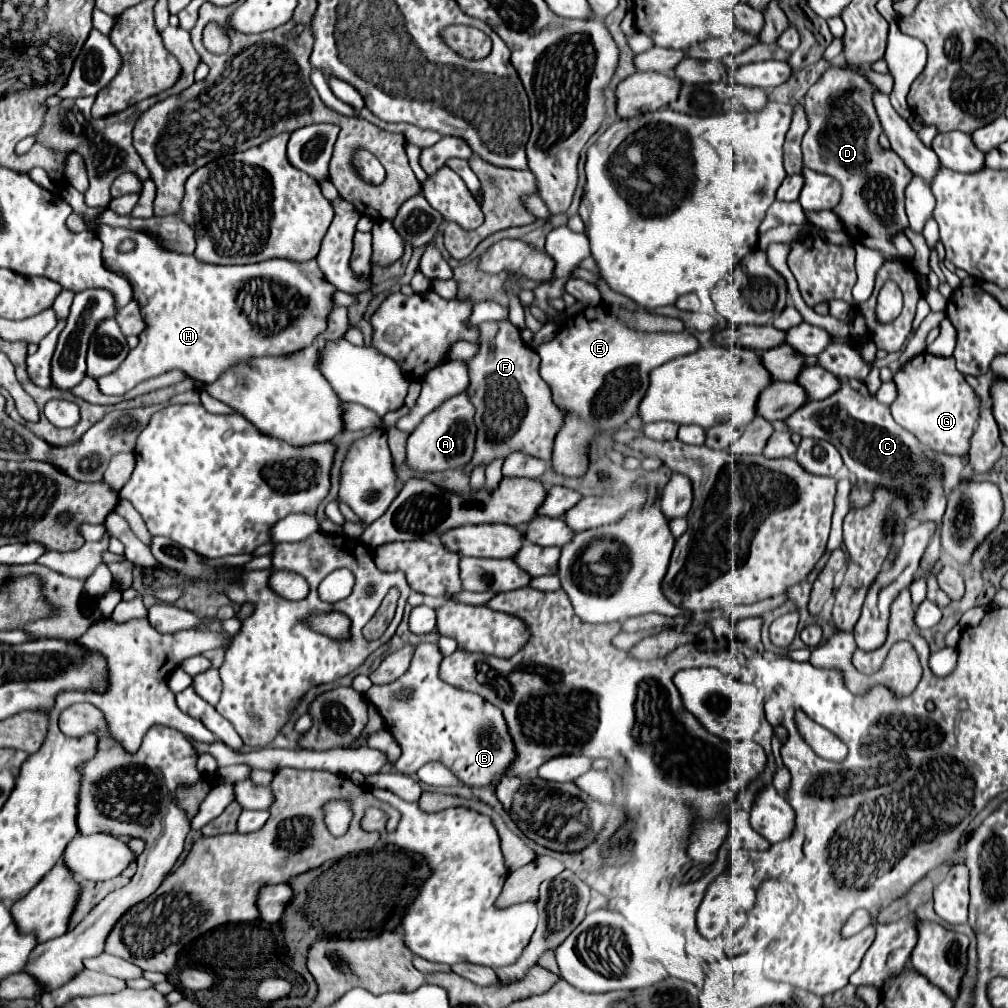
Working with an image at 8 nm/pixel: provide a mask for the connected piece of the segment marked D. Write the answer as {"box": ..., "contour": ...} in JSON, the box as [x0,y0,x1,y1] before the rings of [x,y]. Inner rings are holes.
{"box":[802,65,912,261],"contour":[[[830,65],[804,97],[810,127],[802,139],[802,153],[806,169],[828,173],[840,183],[842,197],[832,213],[838,215],[850,239],[880,251],[884,261],[896,261],[900,255],[892,237],[908,227],[904,189],[912,171],[894,151],[880,147],[878,135],[882,133],[882,125],[872,105],[872,93],[874,85],[866,77],[854,73],[850,65]]]}

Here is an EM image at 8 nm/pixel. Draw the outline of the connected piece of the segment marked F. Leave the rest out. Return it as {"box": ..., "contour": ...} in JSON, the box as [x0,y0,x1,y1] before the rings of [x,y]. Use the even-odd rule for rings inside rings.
{"box":[464,319,564,473],"contour":[[[510,319],[482,323],[480,341],[478,355],[468,361],[470,385],[466,389],[476,407],[478,437],[476,453],[464,471],[470,473],[478,463],[488,465],[496,457],[506,457],[512,451],[526,451],[550,461],[552,441],[556,439],[560,425],[564,425],[564,415],[552,401],[548,385],[540,379],[540,359],[536,351],[520,339],[520,331],[510,323]]]}

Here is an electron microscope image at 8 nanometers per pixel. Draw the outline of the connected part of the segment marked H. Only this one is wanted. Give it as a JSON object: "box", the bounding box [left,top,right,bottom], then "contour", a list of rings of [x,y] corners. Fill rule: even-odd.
{"box":[98,225,336,395],"contour":[[[100,225],[98,239],[104,245],[104,267],[130,281],[134,299],[140,305],[140,313],[146,323],[144,331],[138,335],[138,345],[130,349],[122,365],[98,379],[100,391],[106,395],[124,395],[144,379],[158,377],[174,369],[186,373],[198,383],[210,385],[220,377],[220,373],[246,357],[290,355],[310,345],[312,339],[326,329],[326,315],[334,307],[332,293],[336,287],[324,279],[316,259],[306,263],[272,259],[262,261],[260,265],[210,265],[198,261],[194,255],[172,253],[160,247],[160,243],[144,231]],[[124,239],[134,239],[136,249],[130,253],[118,253],[118,245]]]}

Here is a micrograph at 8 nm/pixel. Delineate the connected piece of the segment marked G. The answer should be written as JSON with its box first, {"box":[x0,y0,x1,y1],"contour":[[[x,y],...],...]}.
{"box":[890,353,980,455],"contour":[[[920,353],[894,375],[896,399],[890,405],[890,413],[898,425],[908,429],[924,447],[946,453],[966,455],[970,449],[970,437],[978,423],[980,397],[966,383],[964,375],[954,367],[952,357],[936,357]]]}

